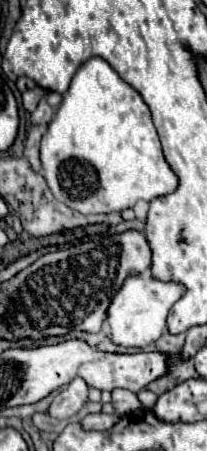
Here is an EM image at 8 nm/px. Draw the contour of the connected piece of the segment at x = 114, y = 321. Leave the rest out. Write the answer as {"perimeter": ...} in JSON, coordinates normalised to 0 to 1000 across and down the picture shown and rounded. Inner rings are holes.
{"perimeter":[[[720,605],[633,610],[546,659],[517,685],[517,721],[546,761],[594,769],[710,769],[758,756],[807,721],[807,698],[836,672],[884,654],[884,632],[836,623],[749,623]]]}

